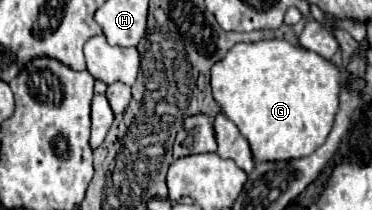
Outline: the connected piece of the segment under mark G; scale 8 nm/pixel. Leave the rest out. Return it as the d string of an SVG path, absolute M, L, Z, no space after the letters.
M260 40L236 44L228 56L212 66L212 94L222 106L224 114L238 126L242 136L250 142L256 160L294 160L312 154L324 144L332 122L340 110L340 92L344 88L342 72L330 60L292 46L286 40Z

